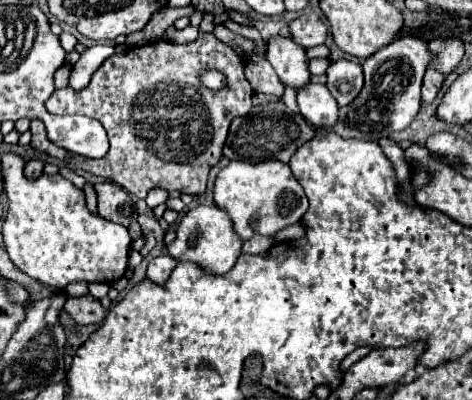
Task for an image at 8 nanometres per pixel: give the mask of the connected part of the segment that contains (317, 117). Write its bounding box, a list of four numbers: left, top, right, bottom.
[297,83,337,125]

